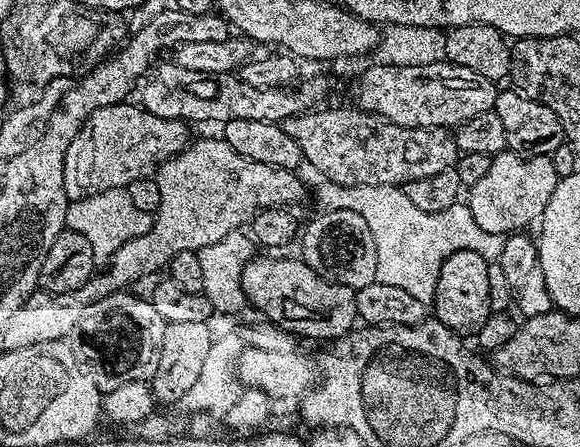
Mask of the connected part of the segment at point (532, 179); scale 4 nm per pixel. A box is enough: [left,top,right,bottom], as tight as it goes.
[468,152,560,235]

